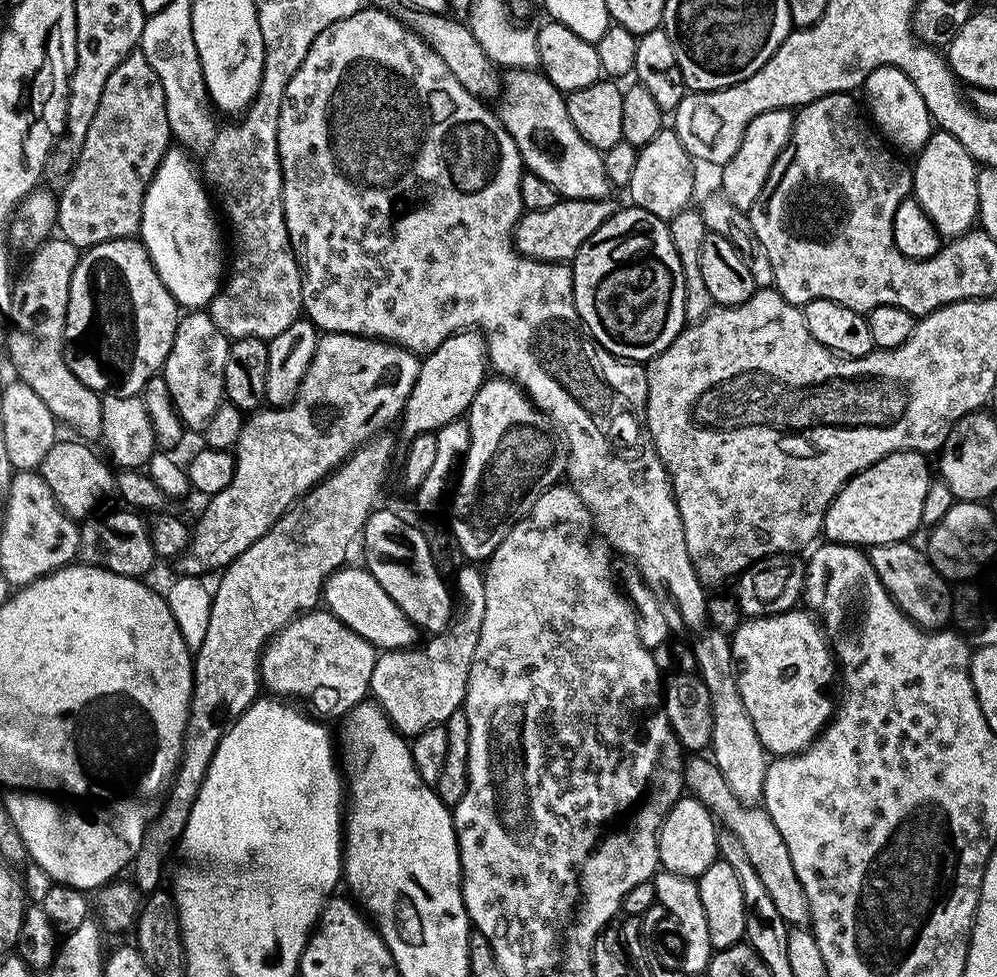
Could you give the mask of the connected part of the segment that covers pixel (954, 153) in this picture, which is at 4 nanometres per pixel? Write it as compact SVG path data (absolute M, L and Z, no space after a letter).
M943 130L933 131L924 143L912 168L912 192L915 200L926 210L941 237L955 238L964 235L977 223L980 203L976 174L978 165L972 155L954 138L954 134Z

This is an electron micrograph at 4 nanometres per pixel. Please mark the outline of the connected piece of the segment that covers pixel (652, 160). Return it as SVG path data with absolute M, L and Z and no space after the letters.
M662 130L650 138L643 148L639 149L634 162L634 174L630 174L627 195L632 195L631 203L642 210L650 210L658 218L670 221L683 208L693 203L692 191L696 188L694 161L686 146L674 130Z

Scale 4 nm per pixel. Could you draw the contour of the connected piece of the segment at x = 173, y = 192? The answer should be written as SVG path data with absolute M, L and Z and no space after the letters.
M180 146L169 147L161 156L159 164L156 165L156 171L152 173L152 178L148 182L148 188L144 192L138 239L148 251L148 257L158 278L162 278L166 290L170 290L177 305L184 310L200 310L211 305L213 297L222 286L222 277L226 272L226 252L225 249L224 252L220 249L220 228L216 225L217 213L214 211L209 189L197 165L196 168L192 165L191 159L193 160L193 157Z

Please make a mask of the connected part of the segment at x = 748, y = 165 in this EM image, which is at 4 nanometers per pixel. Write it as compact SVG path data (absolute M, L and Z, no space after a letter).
M779 108L758 114L758 118L754 118L750 126L746 126L746 134L742 134L742 144L738 146L738 152L734 154L734 158L730 158L728 164L723 165L721 172L724 173L720 176L720 184L724 187L721 188L722 195L734 202L734 206L747 210L752 207L758 194L762 194L762 186L766 186L766 178L770 178L770 170L778 154L782 154L792 136L793 119L793 113L789 109Z

